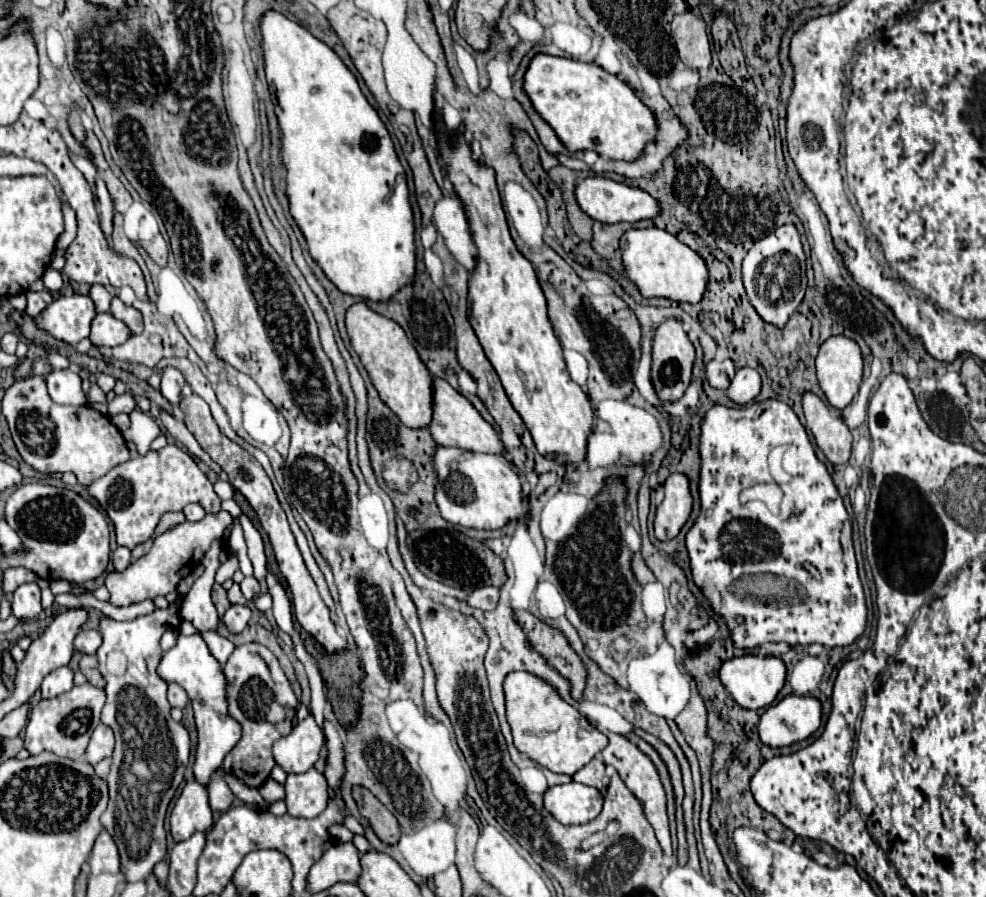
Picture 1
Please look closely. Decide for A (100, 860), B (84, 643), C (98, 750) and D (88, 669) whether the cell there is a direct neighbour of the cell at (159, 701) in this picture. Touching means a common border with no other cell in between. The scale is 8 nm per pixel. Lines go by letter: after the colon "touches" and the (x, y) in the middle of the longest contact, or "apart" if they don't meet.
A: touches (117, 848)
B: touches (101, 641)
C: touches (113, 735)
D: touches (100, 671)

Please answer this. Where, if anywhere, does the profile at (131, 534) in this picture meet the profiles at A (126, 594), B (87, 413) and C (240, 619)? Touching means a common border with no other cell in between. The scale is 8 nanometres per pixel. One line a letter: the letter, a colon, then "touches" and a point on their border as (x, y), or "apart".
A: touches (214, 512)
B: touches (110, 469)
C: apart

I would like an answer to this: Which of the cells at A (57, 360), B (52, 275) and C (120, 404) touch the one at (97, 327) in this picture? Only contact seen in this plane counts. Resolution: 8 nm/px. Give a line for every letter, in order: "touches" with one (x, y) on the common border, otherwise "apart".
A: apart
B: apart
C: apart

